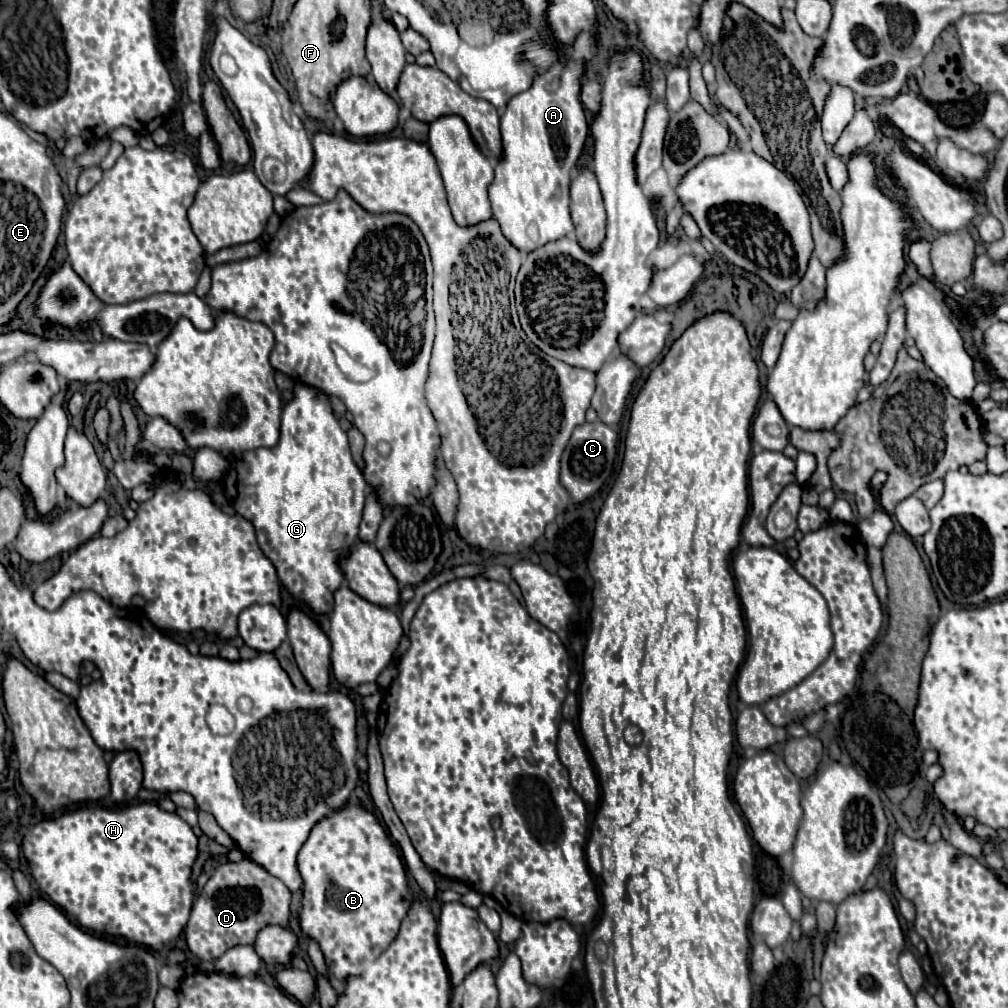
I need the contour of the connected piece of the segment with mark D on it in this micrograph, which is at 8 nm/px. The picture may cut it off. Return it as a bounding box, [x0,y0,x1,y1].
[184,859,290,961]

